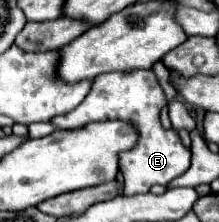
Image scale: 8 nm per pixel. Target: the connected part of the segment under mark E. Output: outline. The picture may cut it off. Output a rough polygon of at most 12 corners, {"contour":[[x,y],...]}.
{"contour":[[152,69],[96,77],[58,129],[122,119],[140,139],[120,155],[124,195],[168,185],[190,149],[160,125]]}

